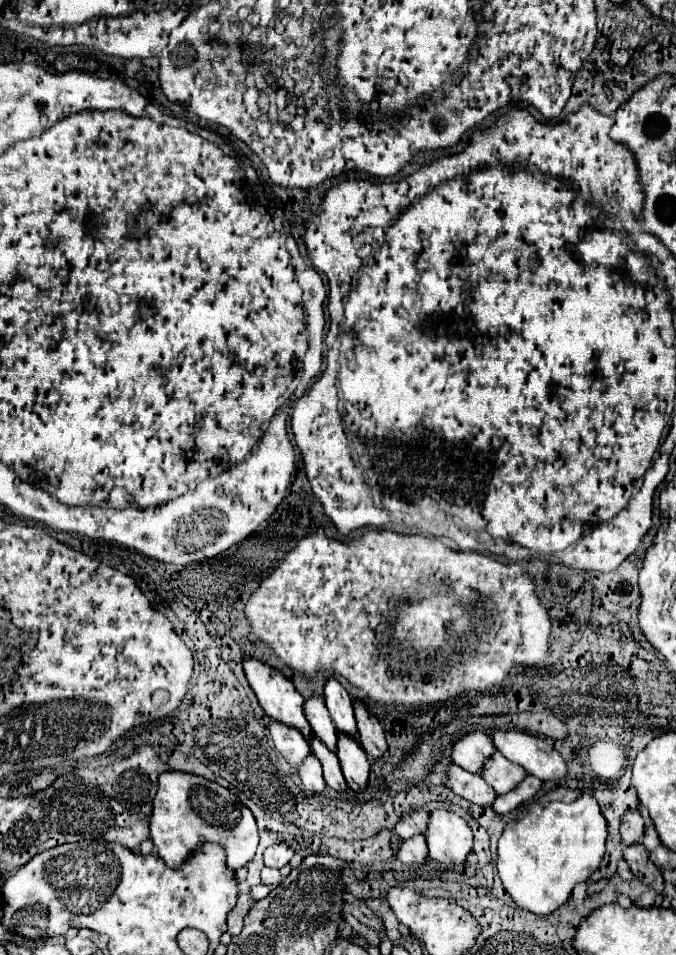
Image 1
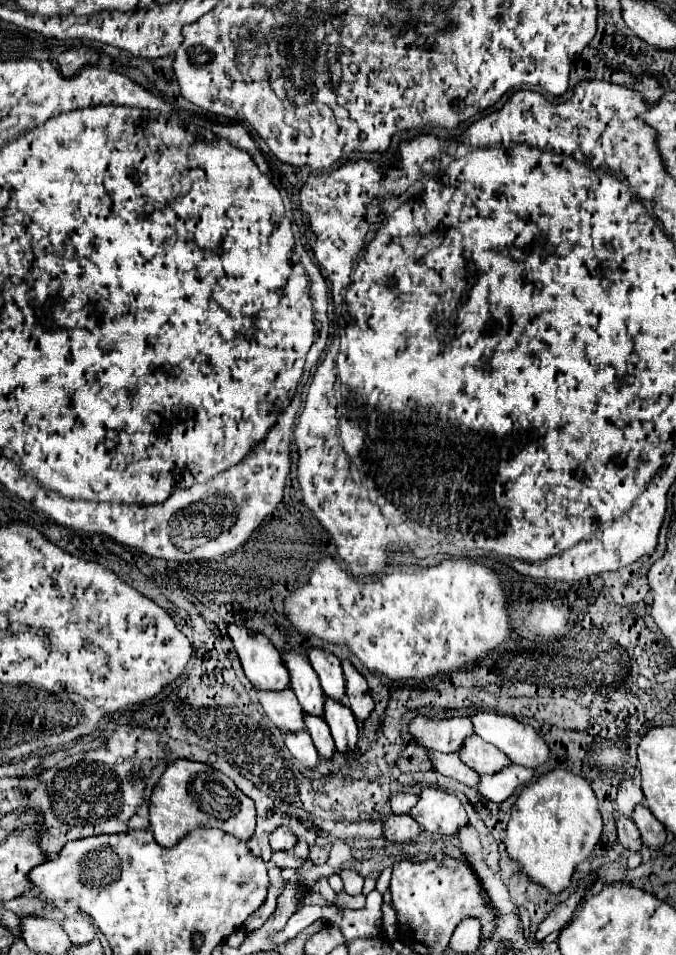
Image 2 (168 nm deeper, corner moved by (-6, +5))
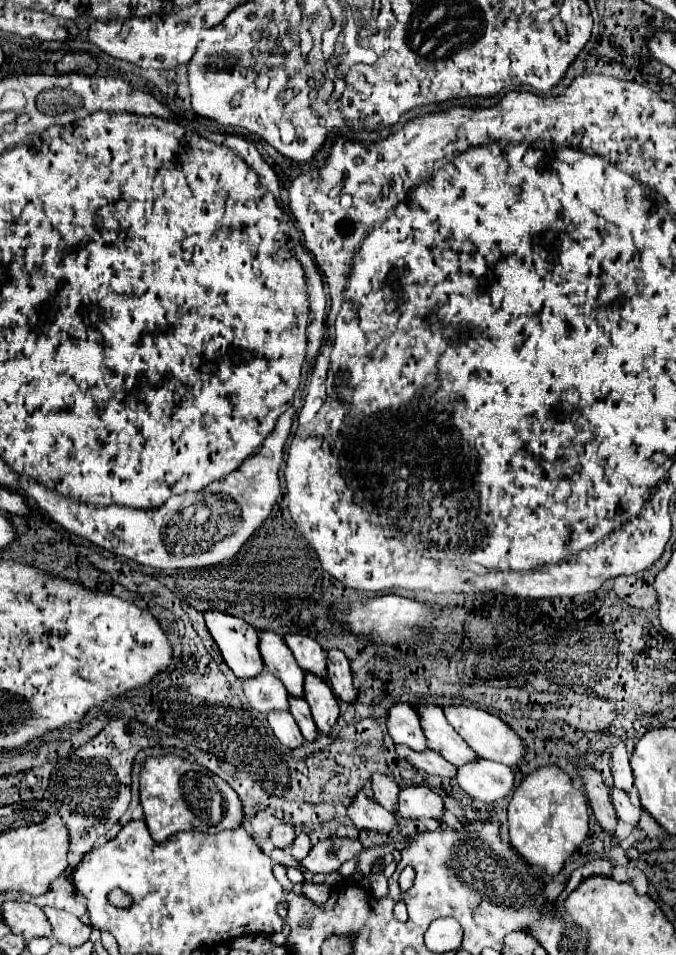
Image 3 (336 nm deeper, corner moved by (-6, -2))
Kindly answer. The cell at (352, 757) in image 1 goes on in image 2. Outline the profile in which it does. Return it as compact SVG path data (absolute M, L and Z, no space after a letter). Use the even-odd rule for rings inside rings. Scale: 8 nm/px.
M326 698L324 720L330 726L332 738L336 742L336 750L340 754L352 752L356 748L356 742L358 742L358 724L356 724L352 710L348 706L344 706L342 702Z

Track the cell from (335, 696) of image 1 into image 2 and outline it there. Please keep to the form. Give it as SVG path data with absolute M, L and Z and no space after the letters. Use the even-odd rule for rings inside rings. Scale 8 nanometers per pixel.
M310 648L308 660L322 682L324 694L328 698L342 700L346 694L346 680L344 680L344 670L342 670L340 660L334 654L320 648Z

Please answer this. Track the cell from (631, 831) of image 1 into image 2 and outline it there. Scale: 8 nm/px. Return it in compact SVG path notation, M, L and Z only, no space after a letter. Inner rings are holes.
M622 780L620 782L620 790L618 790L616 804L618 804L616 810L622 816L632 818L634 808L640 806L640 804L644 804L644 794L642 794L642 788L638 786L638 782L634 782L634 780Z

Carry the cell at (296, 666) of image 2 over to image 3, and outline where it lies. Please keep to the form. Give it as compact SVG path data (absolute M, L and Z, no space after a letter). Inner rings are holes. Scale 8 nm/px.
M258 631L258 651L268 671L272 671L284 685L286 691L294 697L302 697L304 691L304 673L298 669L290 649L284 645L282 637L274 631Z

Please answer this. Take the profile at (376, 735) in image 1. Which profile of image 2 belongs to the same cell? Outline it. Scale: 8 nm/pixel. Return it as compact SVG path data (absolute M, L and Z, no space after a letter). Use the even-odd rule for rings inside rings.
M342 662L342 668L344 668L344 678L346 678L346 702L350 710L354 712L354 716L364 722L374 710L374 700L370 696L368 684L364 676L360 676L350 662Z

